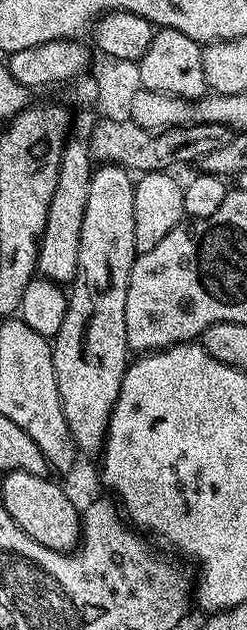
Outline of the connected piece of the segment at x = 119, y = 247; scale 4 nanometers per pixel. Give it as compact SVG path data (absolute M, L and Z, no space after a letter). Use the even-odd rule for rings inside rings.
M115 163L96 166L89 181L89 201L85 201L85 217L81 221L81 241L77 249L77 273L69 284L65 322L53 337L51 356L57 377L57 389L76 448L87 455L102 452L107 441L107 426L113 405L121 393L121 381L129 366L129 348L125 337L125 297L129 293L129 273L135 264L133 241L133 193L136 180L132 172Z

